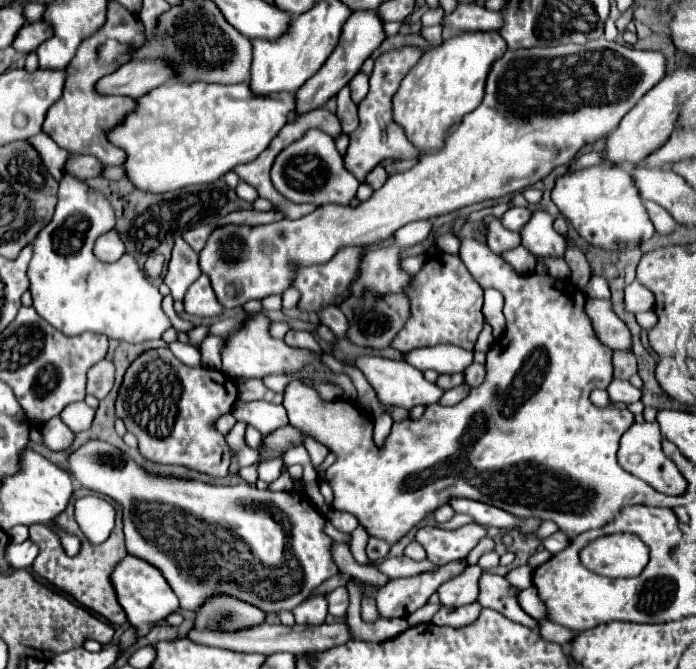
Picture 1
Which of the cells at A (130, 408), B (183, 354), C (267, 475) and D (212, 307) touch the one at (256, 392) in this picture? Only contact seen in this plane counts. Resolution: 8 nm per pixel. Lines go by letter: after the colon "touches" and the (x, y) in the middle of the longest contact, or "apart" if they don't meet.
A: touches (238, 390)
B: apart
C: apart
D: apart

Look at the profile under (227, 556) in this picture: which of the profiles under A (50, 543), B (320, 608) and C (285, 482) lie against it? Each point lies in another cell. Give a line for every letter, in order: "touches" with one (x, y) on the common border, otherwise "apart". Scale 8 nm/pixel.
A: touches (85, 487)
B: touches (301, 603)
C: touches (283, 491)

